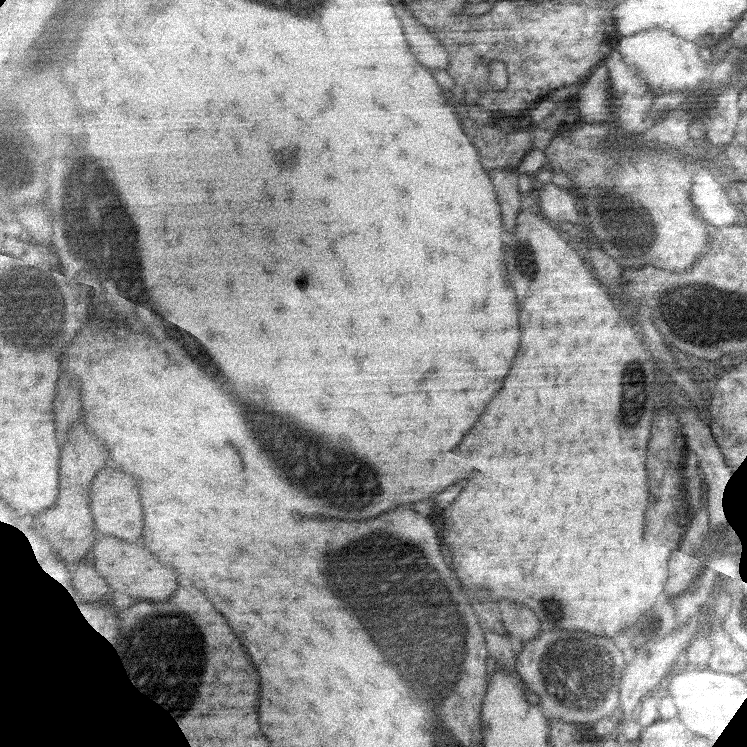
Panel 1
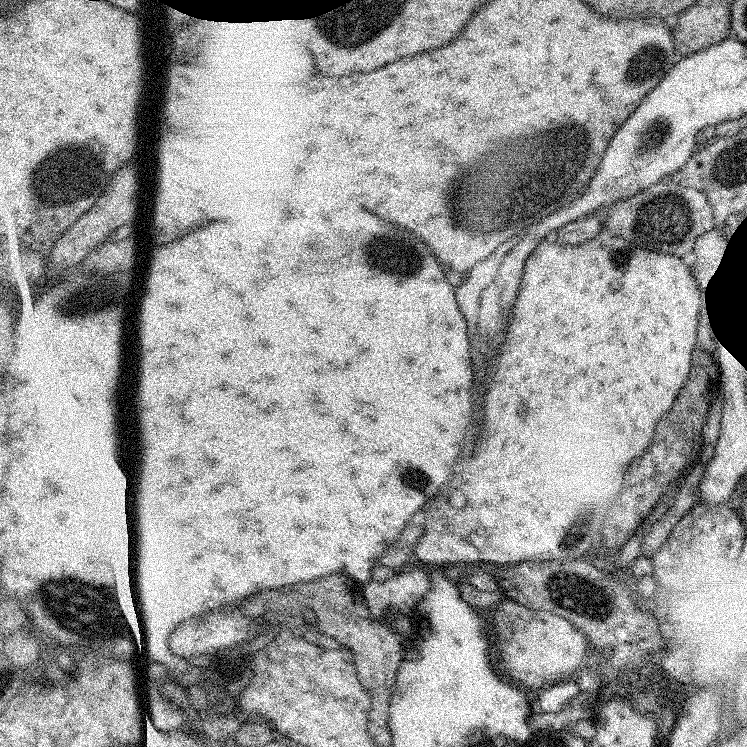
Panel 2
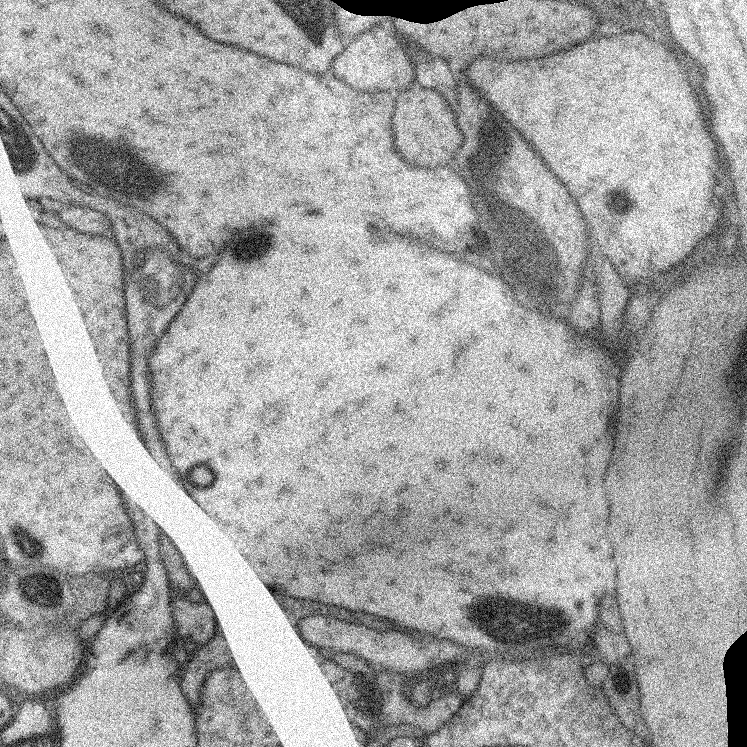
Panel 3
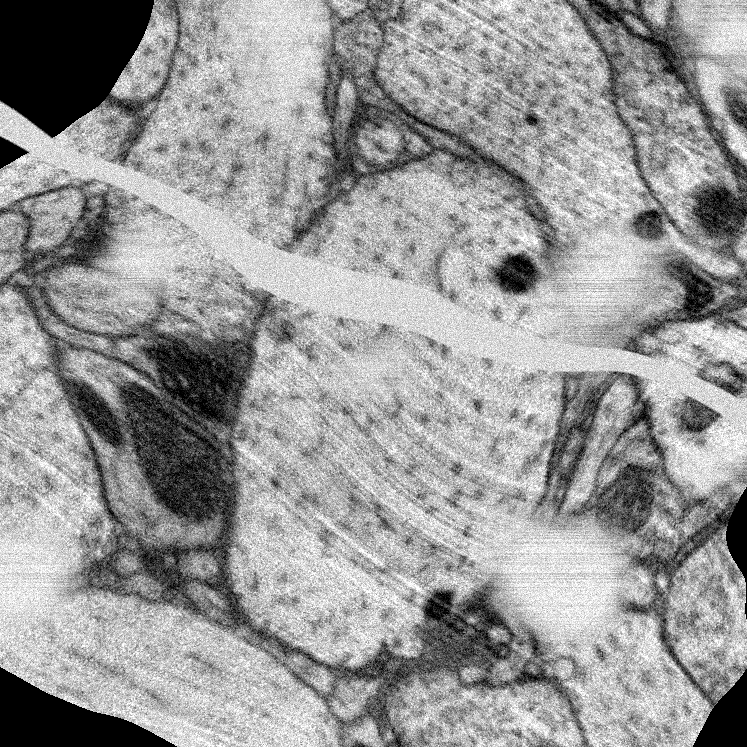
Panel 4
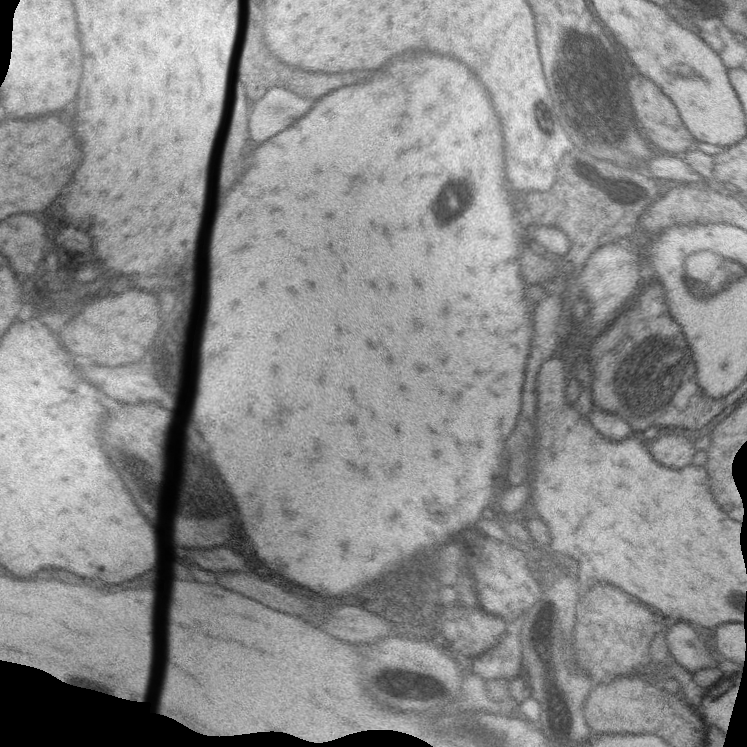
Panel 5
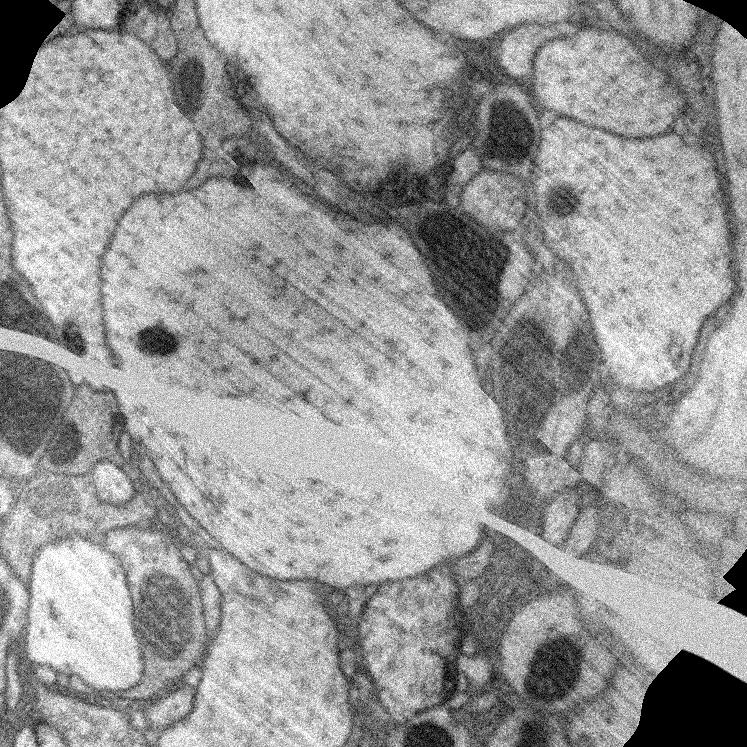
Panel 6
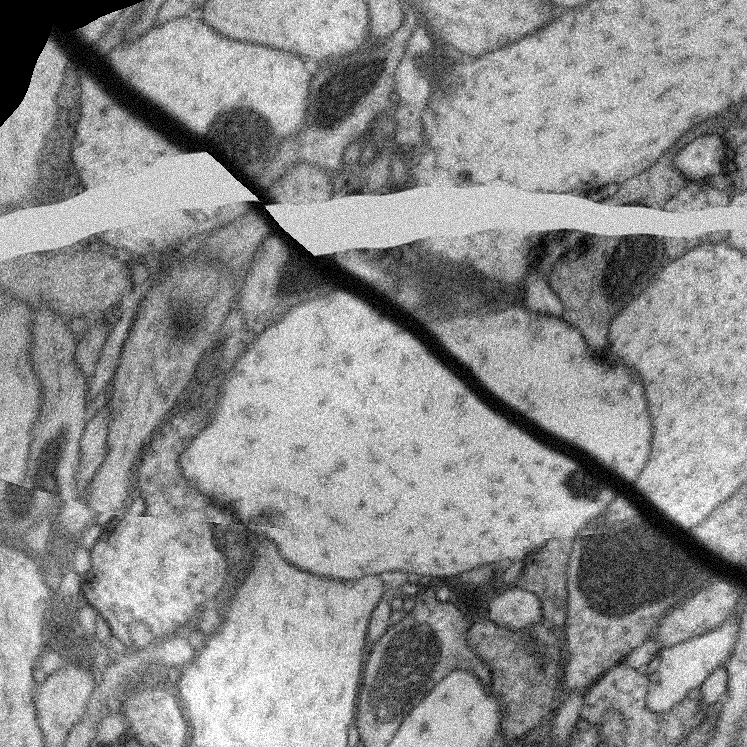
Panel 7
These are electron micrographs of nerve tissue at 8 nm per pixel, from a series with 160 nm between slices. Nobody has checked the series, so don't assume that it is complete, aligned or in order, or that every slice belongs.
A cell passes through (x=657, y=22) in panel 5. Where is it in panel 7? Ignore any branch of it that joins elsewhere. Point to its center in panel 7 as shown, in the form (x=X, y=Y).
(x=674, y=671)

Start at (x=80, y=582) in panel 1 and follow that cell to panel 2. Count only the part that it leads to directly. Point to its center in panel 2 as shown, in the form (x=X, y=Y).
(x=188, y=40)

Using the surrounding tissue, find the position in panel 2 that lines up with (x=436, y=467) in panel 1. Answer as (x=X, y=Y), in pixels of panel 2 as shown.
(x=440, y=312)

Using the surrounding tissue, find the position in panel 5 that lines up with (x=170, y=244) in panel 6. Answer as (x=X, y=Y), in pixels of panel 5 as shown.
(x=407, y=98)

